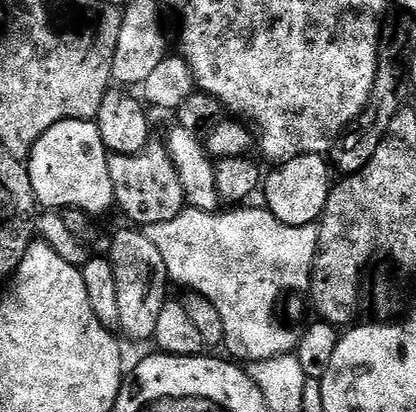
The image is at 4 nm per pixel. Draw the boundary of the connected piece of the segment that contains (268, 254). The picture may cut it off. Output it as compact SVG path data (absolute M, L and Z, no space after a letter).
M186 206L176 215L174 218L170 218L170 222L158 222L157 224L147 225L143 229L144 236L154 242L154 246L158 248L158 254L162 254L162 262L166 262L166 270L168 271L168 279L173 285L181 284L181 289L197 292L202 294L210 302L214 302L214 306L218 310L218 314L222 314L222 330L224 331L224 342L222 345L223 351L233 361L245 362L249 365L257 364L263 360L269 360L275 356L287 356L295 353L296 341L298 339L297 333L291 332L286 325L280 324L280 320L276 317L276 303L279 302L280 296L287 297L289 294L301 294L307 293L310 286L310 274L312 273L312 267L314 266L314 258L316 257L316 251L318 250L318 238L320 237L320 229L316 224L307 224L306 226L286 226L282 222L278 222L278 218L274 218L274 214L270 214L268 209L263 206L257 206L257 208L248 208L252 206L236 206L231 210L224 210L228 212L219 211L216 212L203 212L197 208Z

